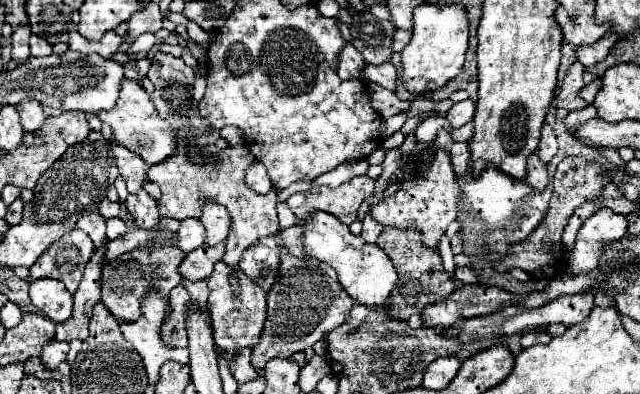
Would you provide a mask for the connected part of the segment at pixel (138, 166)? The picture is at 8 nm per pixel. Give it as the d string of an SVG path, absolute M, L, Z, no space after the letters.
M113 145L113 161L119 167L121 177L127 183L127 191L129 193L137 193L143 189L143 183L147 181L147 163L141 161L141 157L137 157L137 153L121 147L121 145Z

